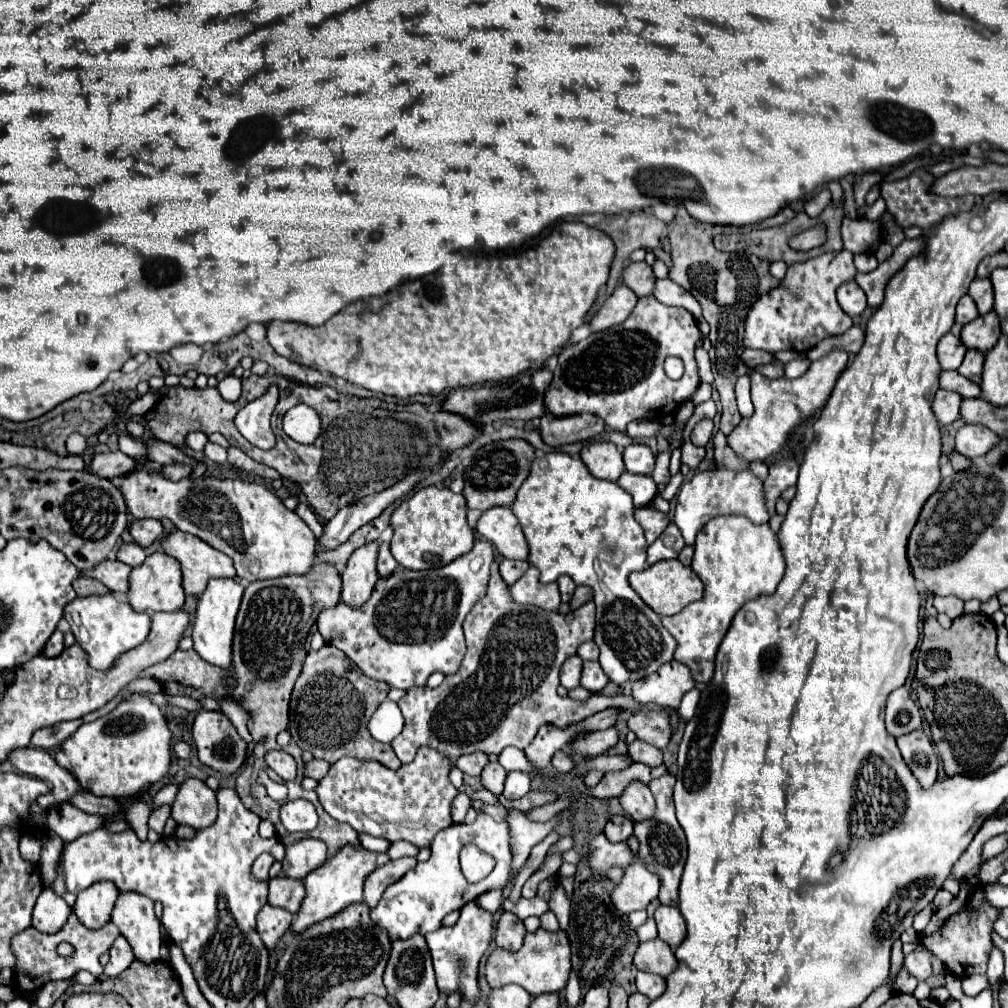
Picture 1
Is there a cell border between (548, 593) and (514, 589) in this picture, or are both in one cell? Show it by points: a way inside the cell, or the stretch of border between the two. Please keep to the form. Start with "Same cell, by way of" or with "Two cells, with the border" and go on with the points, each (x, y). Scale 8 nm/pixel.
Same cell, by way of (531, 600)

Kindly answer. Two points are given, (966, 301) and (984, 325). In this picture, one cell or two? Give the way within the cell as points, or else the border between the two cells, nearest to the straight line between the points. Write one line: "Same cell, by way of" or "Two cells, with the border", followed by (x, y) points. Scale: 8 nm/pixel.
Two cells, with the border (963, 325), (968, 324), (973, 320), (976, 320), (977, 316), (980, 315)

